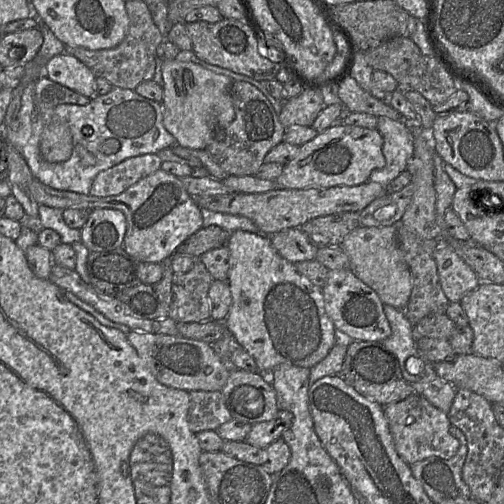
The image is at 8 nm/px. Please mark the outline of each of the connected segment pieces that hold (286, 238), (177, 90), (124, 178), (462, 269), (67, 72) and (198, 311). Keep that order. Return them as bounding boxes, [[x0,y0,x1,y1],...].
[[268,228,319,264],[163,59,235,150],[90,154,161,197],[434,241,481,302],[44,53,96,98],[169,261,213,323]]

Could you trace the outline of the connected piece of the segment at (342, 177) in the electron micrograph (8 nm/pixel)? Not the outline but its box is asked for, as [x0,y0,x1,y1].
[276,124,386,189]

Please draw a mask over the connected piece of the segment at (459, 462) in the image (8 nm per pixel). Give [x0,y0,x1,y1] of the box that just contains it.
[410,424,472,503]

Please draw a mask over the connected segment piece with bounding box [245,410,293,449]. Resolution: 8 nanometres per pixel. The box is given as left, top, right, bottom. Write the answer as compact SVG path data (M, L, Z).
M279 410L276 417L252 425L245 441L257 448L266 449L271 443L282 438L283 432L293 421L293 414L287 410Z

